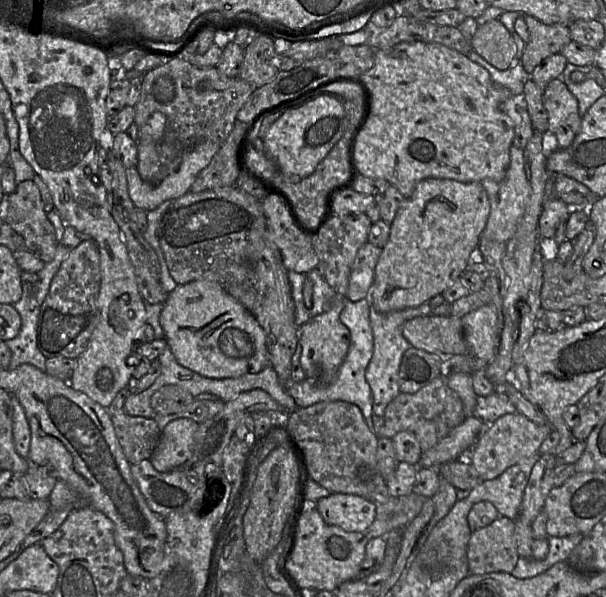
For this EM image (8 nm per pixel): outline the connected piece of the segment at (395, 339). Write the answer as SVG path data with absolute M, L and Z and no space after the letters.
M425 302L417 307L406 308L399 311L380 313L373 307L370 308L369 320L374 338L374 351L366 369L365 377L373 396L373 414L384 416L385 409L399 393L399 367L404 352L412 345L402 334L403 324L415 317L426 315L450 315L451 303L445 302L435 308Z

